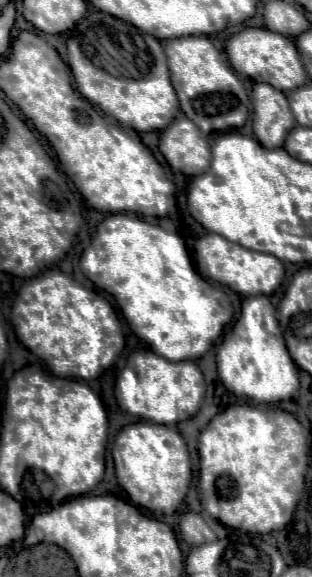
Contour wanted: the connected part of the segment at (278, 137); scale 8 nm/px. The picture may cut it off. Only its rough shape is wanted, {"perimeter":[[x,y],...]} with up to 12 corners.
{"perimeter":[[254,84],[252,130],[280,148],[294,120],[284,92]]}

